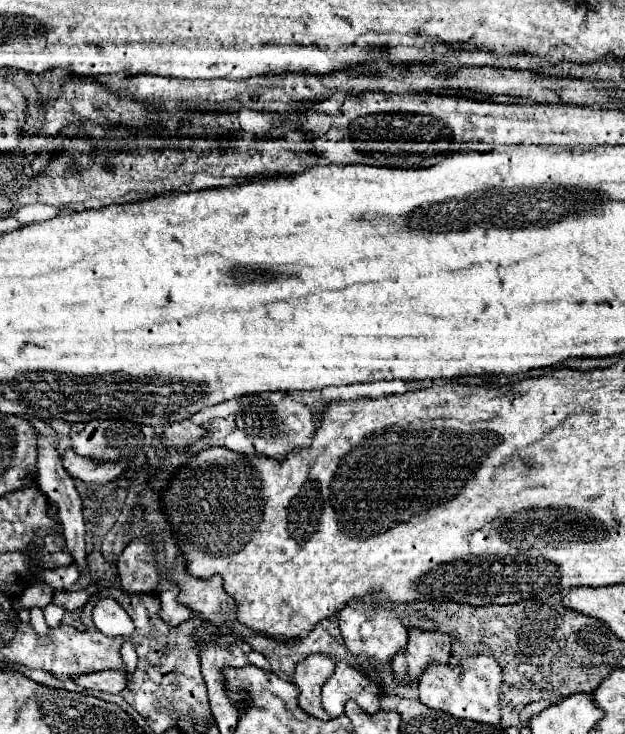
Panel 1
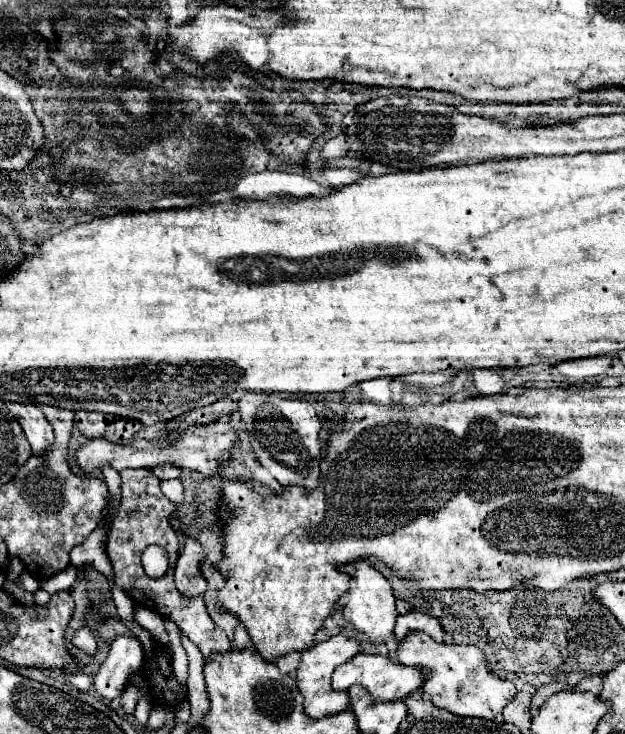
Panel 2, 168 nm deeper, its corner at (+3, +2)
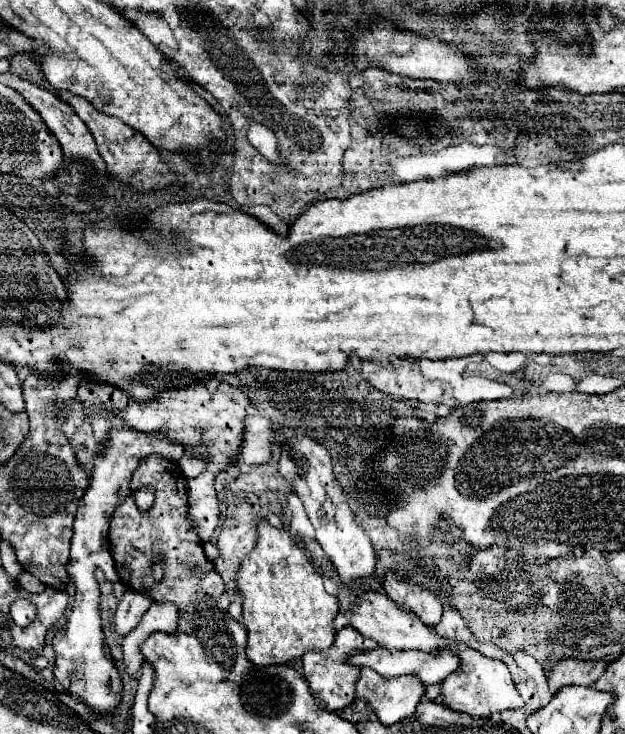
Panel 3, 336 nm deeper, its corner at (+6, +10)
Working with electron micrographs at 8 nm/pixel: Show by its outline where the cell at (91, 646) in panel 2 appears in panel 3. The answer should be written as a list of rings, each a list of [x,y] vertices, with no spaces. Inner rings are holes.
[[[111,428],[107,432],[105,450],[95,458],[91,484],[85,490],[85,496],[81,496],[81,504],[77,508],[75,534],[71,540],[71,558],[67,564],[69,578],[75,584],[75,602],[71,608],[69,624],[61,626],[53,636],[53,648],[57,654],[53,672],[57,682],[63,684],[67,692],[77,696],[81,702],[85,702],[87,706],[91,706],[91,710],[99,714],[117,708],[121,698],[121,678],[101,632],[101,614],[99,614],[101,592],[95,578],[95,570],[100,568],[107,580],[113,583],[119,581],[107,542],[109,516],[113,516],[113,508],[117,508],[117,504],[121,504],[121,500],[129,496],[129,480],[139,460],[143,460],[149,454],[159,454],[159,456],[167,456],[167,460],[177,462],[181,460],[181,452],[183,448],[179,444],[169,442],[163,432],[143,434],[127,428]]]

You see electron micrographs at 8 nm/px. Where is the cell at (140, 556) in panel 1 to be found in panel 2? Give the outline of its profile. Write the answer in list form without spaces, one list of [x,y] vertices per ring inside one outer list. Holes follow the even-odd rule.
[[[148,468],[124,470],[124,472],[120,472],[120,476],[122,476],[122,502],[116,508],[118,512],[114,516],[114,522],[112,522],[110,534],[108,534],[108,542],[106,542],[106,554],[114,568],[116,586],[120,586],[134,602],[138,602],[138,606],[154,608],[160,616],[174,620],[178,624],[178,628],[200,648],[200,652],[204,654],[204,660],[208,660],[212,652],[230,650],[232,644],[230,644],[228,636],[208,616],[204,598],[202,596],[186,598],[174,586],[174,564],[178,558],[178,534],[168,524],[168,516],[176,510],[176,506],[162,494],[160,478],[156,478],[152,474],[152,470],[148,470]],[[150,544],[162,546],[170,556],[170,568],[168,568],[166,576],[160,580],[148,578],[140,564],[140,554]]]

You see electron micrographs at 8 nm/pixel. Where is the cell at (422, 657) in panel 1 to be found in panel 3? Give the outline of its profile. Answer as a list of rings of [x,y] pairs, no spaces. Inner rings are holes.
[[[389,572],[383,578],[383,588],[387,592],[387,596],[399,604],[401,608],[411,610],[413,614],[417,614],[421,618],[421,622],[425,622],[427,626],[437,626],[441,620],[441,602],[425,588],[411,584],[411,582],[403,582],[395,576],[395,572]]]

